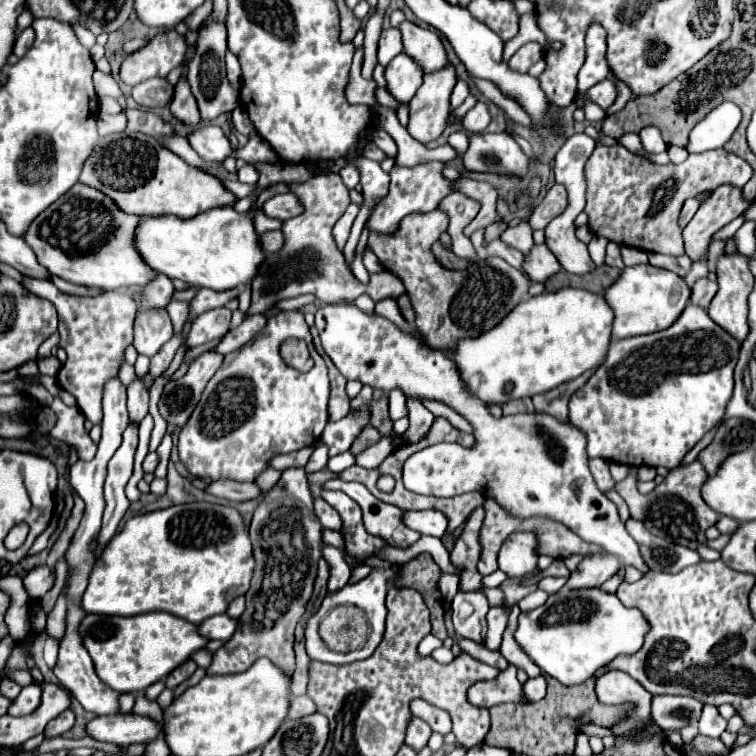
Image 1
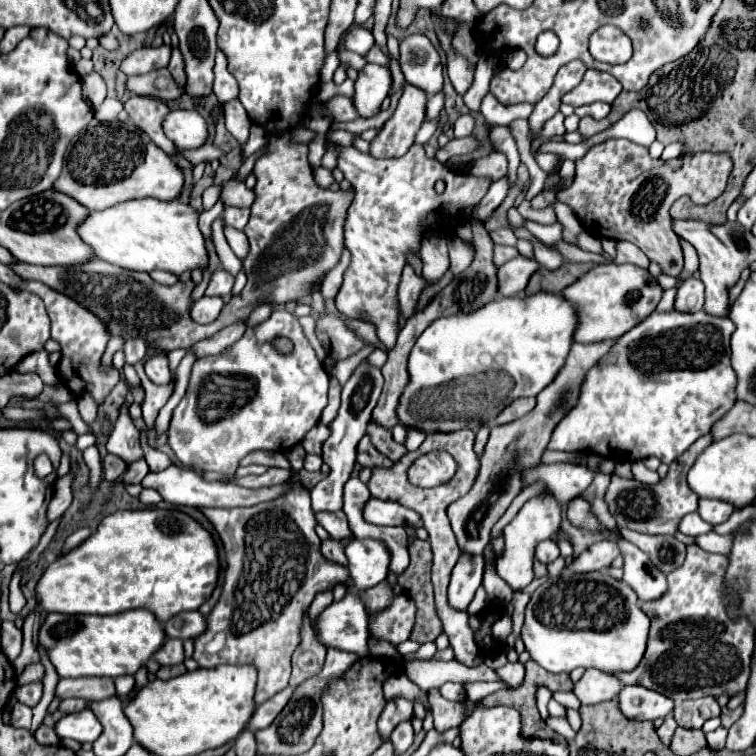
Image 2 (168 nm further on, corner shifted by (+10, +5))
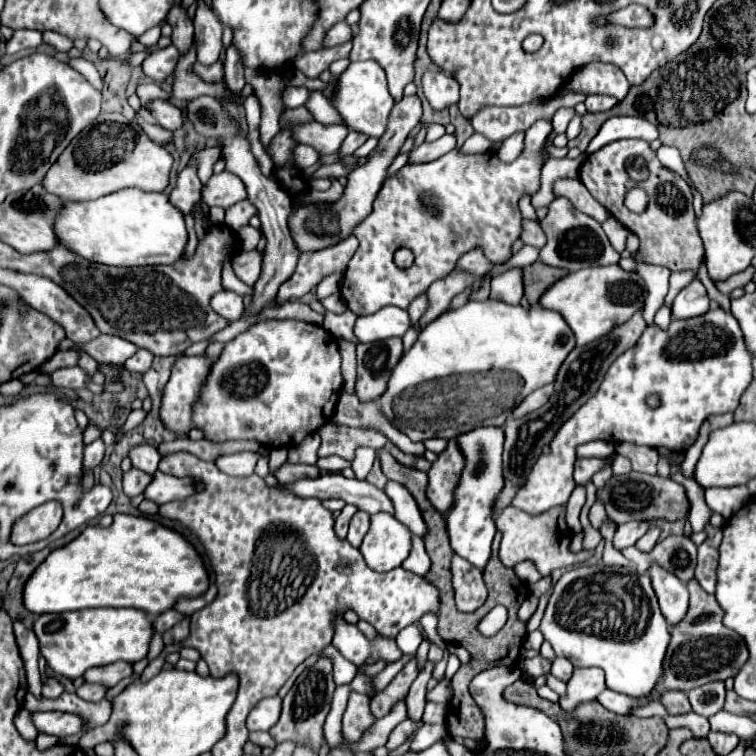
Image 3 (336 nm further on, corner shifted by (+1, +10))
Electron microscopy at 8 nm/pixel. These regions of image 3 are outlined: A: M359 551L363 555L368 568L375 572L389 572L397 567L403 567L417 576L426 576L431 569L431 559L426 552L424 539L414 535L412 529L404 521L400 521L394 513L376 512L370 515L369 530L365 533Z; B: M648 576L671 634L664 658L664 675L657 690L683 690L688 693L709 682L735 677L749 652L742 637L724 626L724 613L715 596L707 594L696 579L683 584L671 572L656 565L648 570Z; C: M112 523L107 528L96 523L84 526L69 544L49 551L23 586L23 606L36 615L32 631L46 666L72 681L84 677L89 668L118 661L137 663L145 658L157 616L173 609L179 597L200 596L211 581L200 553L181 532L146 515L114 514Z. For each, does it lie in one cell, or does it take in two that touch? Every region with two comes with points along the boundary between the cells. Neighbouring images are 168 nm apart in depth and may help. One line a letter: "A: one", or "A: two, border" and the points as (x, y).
A: two, border (413, 534), (411, 550), (402, 562), (402, 566)
B: two, border (686, 585), (689, 595), (686, 614), (680, 622), (670, 629)
C: two, border (36, 615), (109, 606), (141, 610), (152, 621)

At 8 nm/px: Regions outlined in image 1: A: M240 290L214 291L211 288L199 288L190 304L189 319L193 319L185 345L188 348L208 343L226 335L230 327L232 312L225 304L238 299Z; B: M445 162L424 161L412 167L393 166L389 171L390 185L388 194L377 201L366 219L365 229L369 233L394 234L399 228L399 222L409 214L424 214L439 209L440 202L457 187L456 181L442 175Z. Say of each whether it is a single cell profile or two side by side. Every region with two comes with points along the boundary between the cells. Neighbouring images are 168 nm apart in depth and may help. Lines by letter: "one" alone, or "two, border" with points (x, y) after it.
A: two, border (223, 307), (213, 307), (199, 313), (193, 319)
B: one

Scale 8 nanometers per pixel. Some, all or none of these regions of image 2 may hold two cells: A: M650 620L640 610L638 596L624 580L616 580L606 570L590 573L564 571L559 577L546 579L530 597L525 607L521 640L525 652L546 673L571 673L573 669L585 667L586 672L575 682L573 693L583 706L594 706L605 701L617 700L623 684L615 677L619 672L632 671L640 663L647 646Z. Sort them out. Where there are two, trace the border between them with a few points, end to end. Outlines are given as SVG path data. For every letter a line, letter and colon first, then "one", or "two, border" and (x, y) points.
A: two, border (586, 670), (591, 667), (600, 668), (614, 675)

